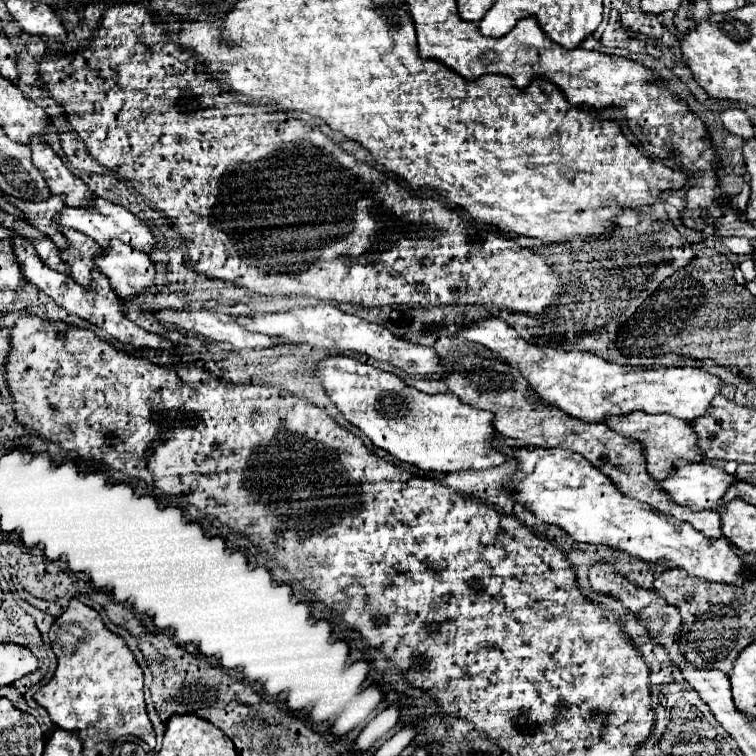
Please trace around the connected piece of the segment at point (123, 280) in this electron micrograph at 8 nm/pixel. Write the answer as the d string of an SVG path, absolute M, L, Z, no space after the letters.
M111 240L95 258L95 264L123 300L133 300L133 296L149 288L155 278L155 266L149 262L149 256L119 240Z

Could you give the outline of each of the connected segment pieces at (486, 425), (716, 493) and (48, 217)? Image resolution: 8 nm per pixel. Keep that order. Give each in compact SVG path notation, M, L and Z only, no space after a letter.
M329 354L315 364L311 374L319 380L349 424L357 426L375 448L389 452L401 462L413 464L425 472L487 470L507 462L507 456L493 448L493 414L461 404L451 392L429 396L405 386L405 382L391 372L335 354Z
M675 462L675 474L659 482L659 488L663 488L675 504L699 512L715 510L731 484L735 484L735 476L725 474L721 466L707 462Z
M3 194L3 196L9 204L13 204L15 208L19 208L23 212L21 218L25 222L35 226L41 234L49 236L57 248L63 250L63 248L69 246L67 240L63 238L63 234L59 234L59 230L55 228L55 222L53 222L53 214L59 212L65 206L59 196L51 194L51 198L39 200L39 202L27 202L27 200L21 200L21 198L15 198L15 196L7 196L7 194Z

